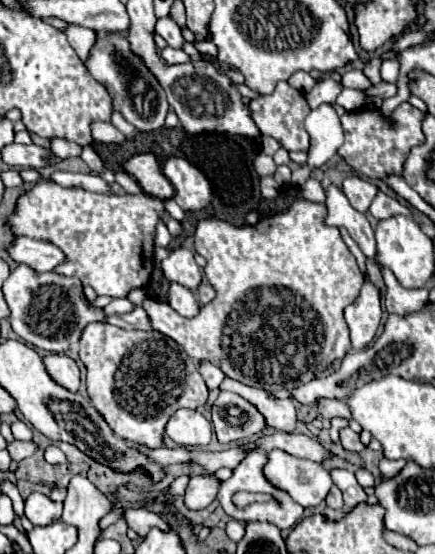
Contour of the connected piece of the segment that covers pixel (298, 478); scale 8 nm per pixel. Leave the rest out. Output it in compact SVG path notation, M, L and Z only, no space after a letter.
M272 449L266 457L264 477L276 489L288 493L298 505L310 509L326 499L332 479L320 463L294 457L282 449Z

